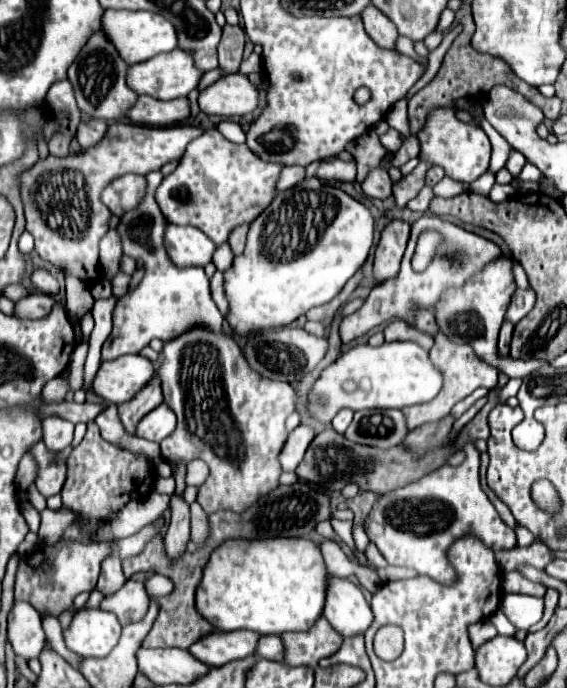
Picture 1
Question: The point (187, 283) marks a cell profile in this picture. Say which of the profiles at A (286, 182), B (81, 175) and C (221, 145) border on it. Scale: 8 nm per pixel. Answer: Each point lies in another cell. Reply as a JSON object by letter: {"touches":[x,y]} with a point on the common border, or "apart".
{"A":"apart","B":{"touches":[152,170]},"C":{"touches":[157,202]}}

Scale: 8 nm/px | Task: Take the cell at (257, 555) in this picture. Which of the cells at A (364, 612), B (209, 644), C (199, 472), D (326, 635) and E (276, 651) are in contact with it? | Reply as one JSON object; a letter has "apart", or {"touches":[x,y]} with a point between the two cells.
{"A":{"touches":[325,594]},"B":{"touches":[238,629]},"C":"apart","D":{"touches":[301,631]},"E":{"touches":[269,635]}}

